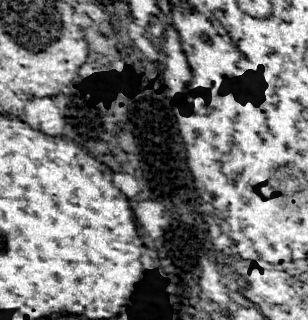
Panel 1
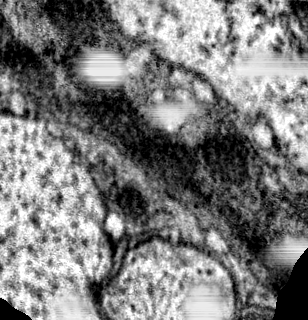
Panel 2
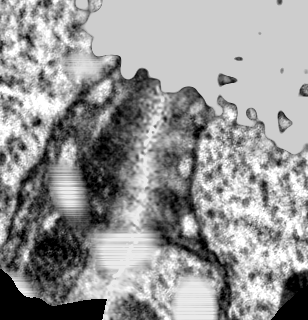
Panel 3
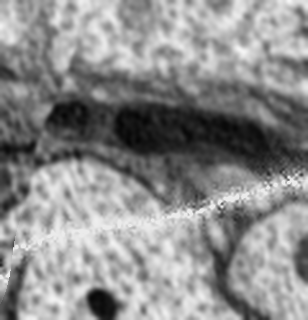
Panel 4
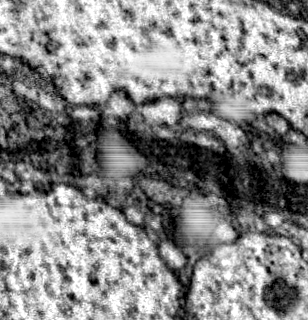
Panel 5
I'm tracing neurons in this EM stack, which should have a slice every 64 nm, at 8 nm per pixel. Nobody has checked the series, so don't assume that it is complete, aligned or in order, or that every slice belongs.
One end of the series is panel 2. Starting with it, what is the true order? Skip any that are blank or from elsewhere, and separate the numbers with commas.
2, 5, 3, 4, 1

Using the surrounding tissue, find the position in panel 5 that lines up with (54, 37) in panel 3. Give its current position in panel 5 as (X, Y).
(160, 43)

